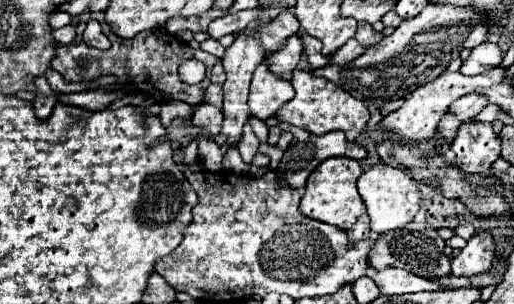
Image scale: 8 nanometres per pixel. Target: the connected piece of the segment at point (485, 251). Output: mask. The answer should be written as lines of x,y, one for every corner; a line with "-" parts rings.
478,231
474,233
466,247
452,259
452,273
454,275
464,275
470,277
472,273
482,273
486,271
486,267
492,267
494,261
494,253
496,253
496,245
494,245
494,237
486,231

